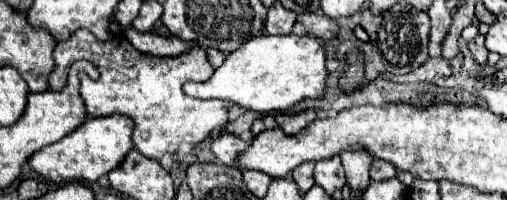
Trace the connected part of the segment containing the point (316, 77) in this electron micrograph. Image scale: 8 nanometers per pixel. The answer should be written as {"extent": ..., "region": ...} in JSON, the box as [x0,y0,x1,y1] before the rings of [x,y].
{"extent":[183,36,327,112],"region":[[[257,36],[231,52],[213,78],[201,84],[187,84],[183,90],[191,98],[231,100],[253,112],[287,112],[305,98],[323,98],[327,84],[327,50],[313,36]]]}

